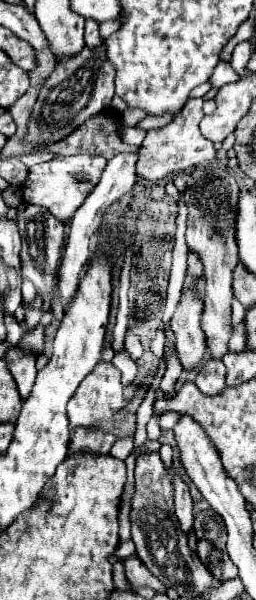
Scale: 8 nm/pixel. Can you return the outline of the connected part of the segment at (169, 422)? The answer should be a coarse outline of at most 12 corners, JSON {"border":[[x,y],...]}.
{"border":[[170,411],[162,414],[161,430],[172,429],[181,414]]}

